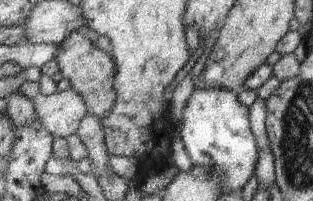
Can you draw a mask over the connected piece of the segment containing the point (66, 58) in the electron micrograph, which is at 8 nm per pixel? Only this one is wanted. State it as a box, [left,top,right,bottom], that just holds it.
[56,31,116,120]

